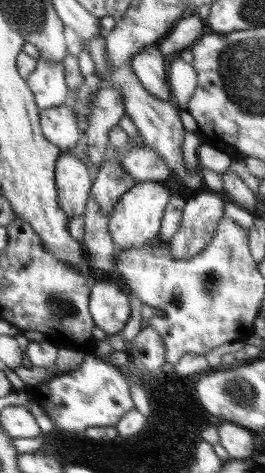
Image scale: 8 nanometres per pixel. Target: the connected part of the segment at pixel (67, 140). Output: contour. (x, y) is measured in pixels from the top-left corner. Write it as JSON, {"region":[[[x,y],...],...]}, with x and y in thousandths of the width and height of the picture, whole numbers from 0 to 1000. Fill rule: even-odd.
{"region":[[[226,220],[147,237],[151,273],[166,290],[226,315],[291,309],[306,273],[279,247],[272,226]]]}

